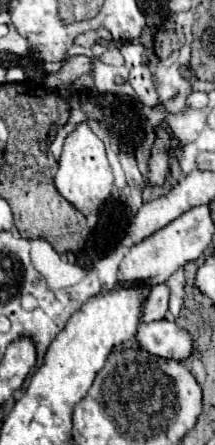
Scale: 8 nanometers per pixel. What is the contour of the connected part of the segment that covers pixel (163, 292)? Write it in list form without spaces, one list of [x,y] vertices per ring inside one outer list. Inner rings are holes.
[[[165,284],[153,286],[153,292],[149,292],[149,300],[145,300],[141,322],[163,320],[167,314],[167,302],[169,302],[169,288]]]

